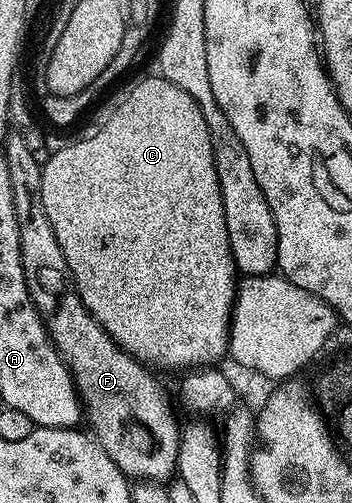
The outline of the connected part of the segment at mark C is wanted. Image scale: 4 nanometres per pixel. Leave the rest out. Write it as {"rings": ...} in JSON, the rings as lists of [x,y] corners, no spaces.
{"rings":[[[160,77],[135,84],[133,92],[122,101],[117,112],[94,135],[89,135],[78,143],[69,143],[66,147],[57,147],[50,160],[42,166],[41,176],[43,209],[47,213],[47,221],[51,221],[51,229],[55,229],[55,237],[59,237],[59,249],[63,249],[63,257],[67,257],[73,284],[77,286],[79,297],[83,297],[83,305],[87,305],[95,321],[99,321],[99,325],[117,342],[118,347],[122,347],[138,363],[152,365],[154,368],[205,369],[210,365],[220,364],[217,362],[226,358],[229,349],[229,320],[233,318],[233,303],[237,299],[239,272],[231,253],[231,241],[227,237],[221,182],[215,169],[207,121],[203,121],[203,113],[199,113],[199,105],[195,105],[191,93]]]}

